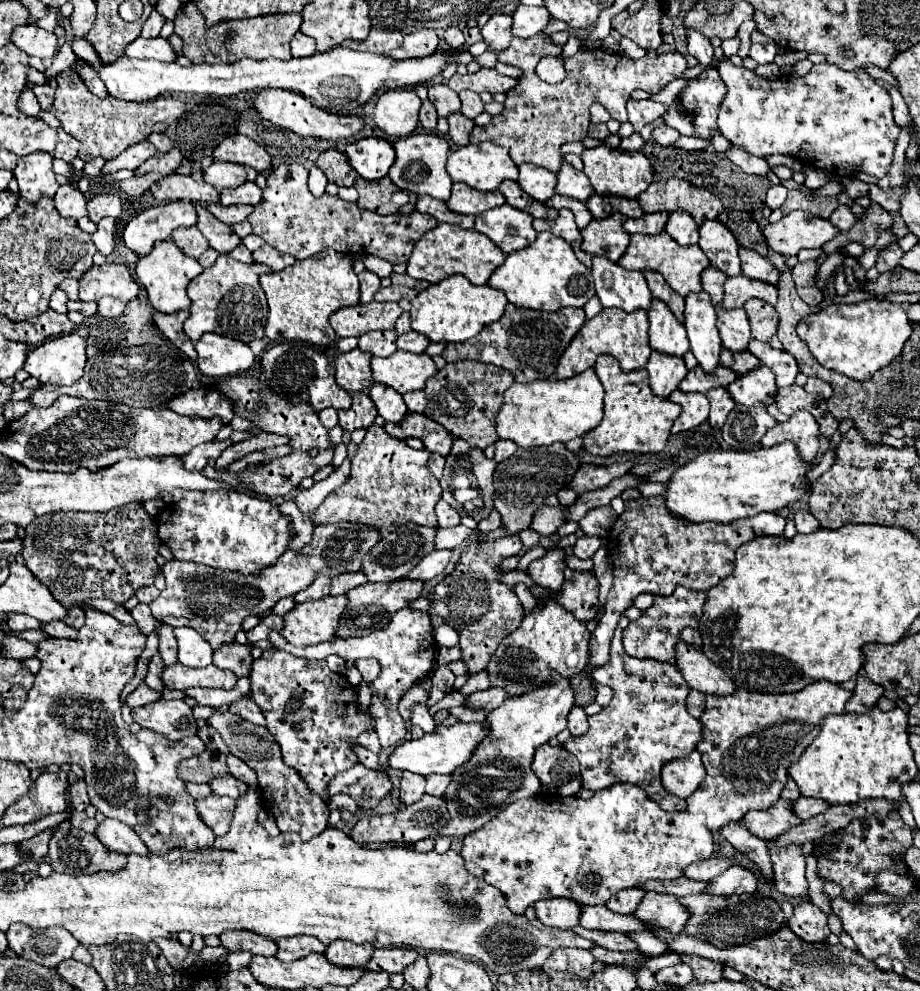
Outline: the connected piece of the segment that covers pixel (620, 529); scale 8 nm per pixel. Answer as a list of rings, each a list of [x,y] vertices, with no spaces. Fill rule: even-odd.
[[[665,496],[637,498],[637,500],[625,502],[625,512],[621,516],[617,516],[617,520],[609,532],[607,550],[609,550],[609,558],[613,562],[615,582],[607,596],[605,614],[601,616],[601,626],[597,626],[597,630],[591,634],[591,668],[587,668],[587,672],[591,672],[595,666],[607,664],[609,646],[611,646],[611,638],[617,628],[617,622],[623,616],[623,612],[631,606],[635,596],[639,596],[643,592],[669,596],[675,590],[675,586],[679,586],[679,584],[693,588],[693,590],[711,590],[715,584],[719,584],[723,578],[727,578],[731,574],[731,568],[735,564],[735,550],[741,544],[745,544],[757,536],[779,536],[779,534],[783,534],[785,522],[787,520],[783,516],[779,516],[777,512],[761,512],[759,516],[751,516],[747,520],[733,520],[731,524],[715,524],[715,522],[691,524],[689,520],[673,516],[667,510]]]

